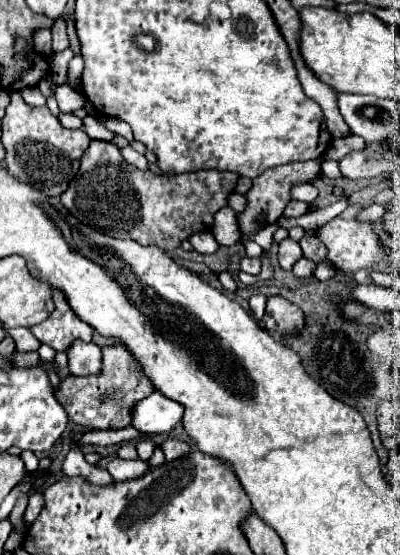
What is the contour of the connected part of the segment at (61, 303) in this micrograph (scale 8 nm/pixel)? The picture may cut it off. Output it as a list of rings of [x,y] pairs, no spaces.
[[[54,290],[52,298],[56,304],[54,312],[44,322],[32,326],[32,334],[54,350],[66,350],[68,344],[72,344],[76,338],[82,342],[90,342],[94,330],[72,312],[64,292]]]

